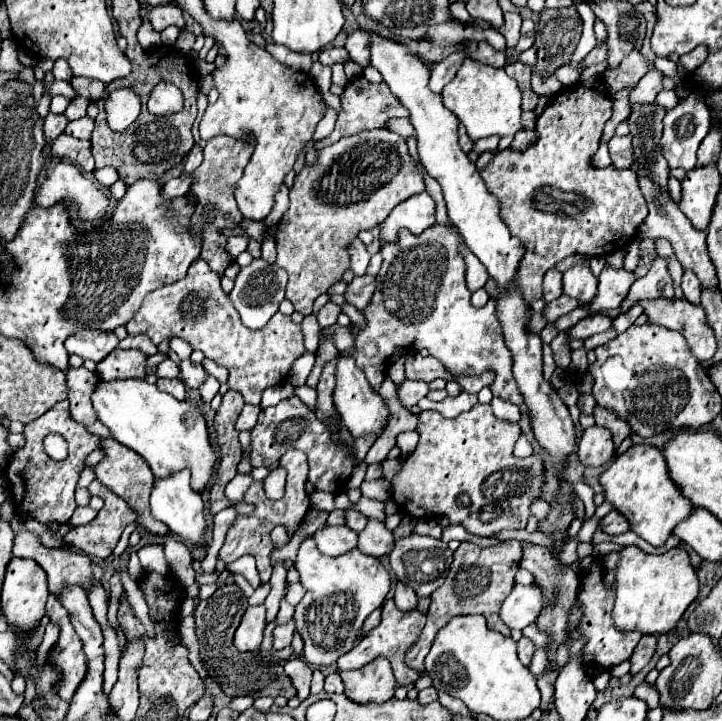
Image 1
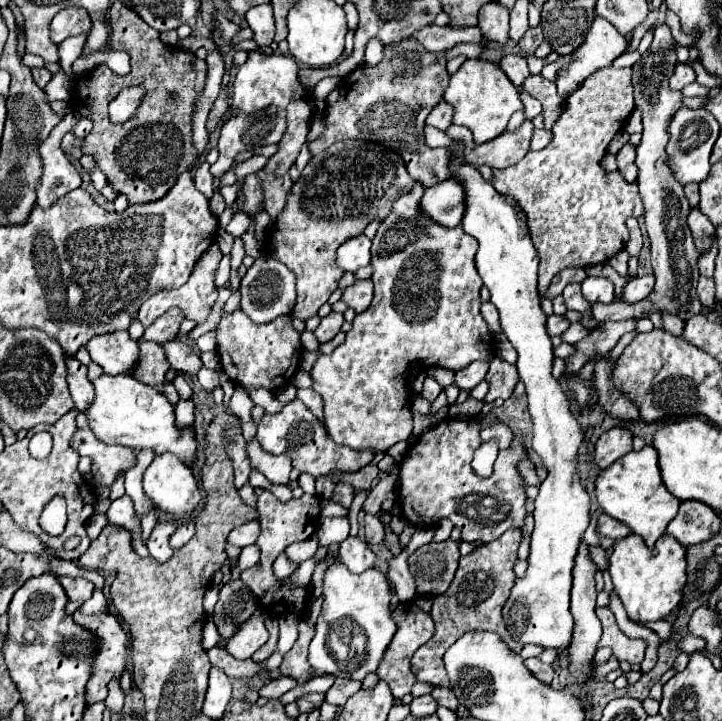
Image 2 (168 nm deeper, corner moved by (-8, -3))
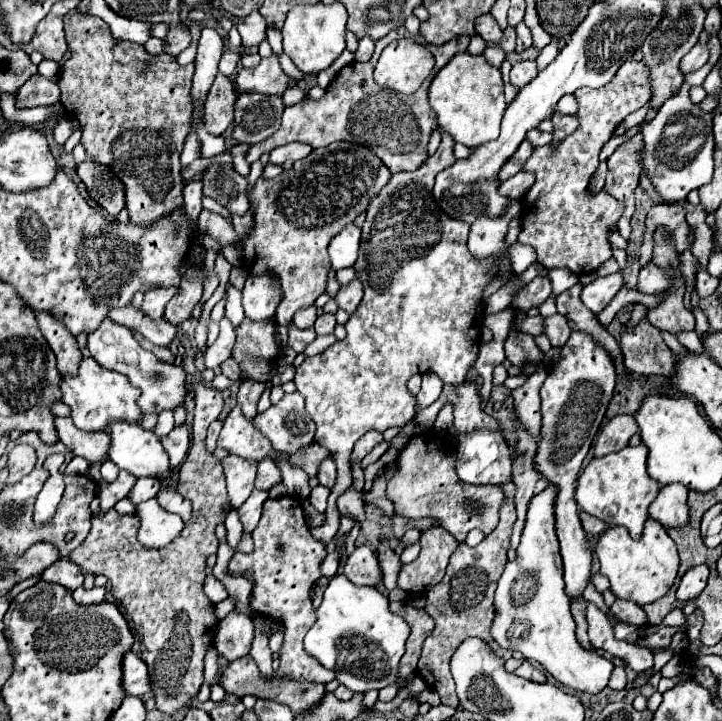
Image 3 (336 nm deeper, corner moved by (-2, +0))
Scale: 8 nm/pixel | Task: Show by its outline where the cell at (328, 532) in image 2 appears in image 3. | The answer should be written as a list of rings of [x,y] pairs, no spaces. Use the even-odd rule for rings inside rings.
[[[324,485],[312,487],[308,499],[310,499],[310,503],[314,505],[314,509],[316,509],[318,513],[324,513],[324,511],[326,511],[326,499],[328,499],[328,495],[330,495],[330,489],[328,489],[328,487],[324,487]]]

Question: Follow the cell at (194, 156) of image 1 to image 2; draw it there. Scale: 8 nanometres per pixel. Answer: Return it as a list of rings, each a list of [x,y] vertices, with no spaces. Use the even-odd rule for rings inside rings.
[[[200,162],[194,170],[194,182],[196,182],[196,188],[200,192],[204,192],[208,198],[212,196],[212,174],[210,174],[210,164],[208,162]]]

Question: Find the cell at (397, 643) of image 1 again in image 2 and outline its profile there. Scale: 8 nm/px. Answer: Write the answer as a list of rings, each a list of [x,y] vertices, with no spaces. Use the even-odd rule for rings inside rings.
[[[408,602],[408,604],[398,604],[396,610],[392,612],[392,616],[394,616],[394,622],[396,622],[398,630],[396,630],[396,634],[394,634],[394,638],[392,638],[388,650],[384,652],[384,658],[380,660],[380,666],[378,666],[376,674],[378,674],[380,680],[384,680],[386,684],[390,684],[390,690],[392,690],[394,698],[402,698],[402,696],[410,694],[410,690],[412,690],[412,686],[414,686],[414,682],[416,682],[416,678],[414,678],[414,674],[412,674],[412,670],[410,670],[410,658],[412,658],[412,654],[414,654],[424,642],[428,642],[428,640],[432,638],[432,634],[434,634],[434,622],[432,622],[430,614],[422,612],[422,610],[420,610],[416,604],[412,604],[412,602]]]

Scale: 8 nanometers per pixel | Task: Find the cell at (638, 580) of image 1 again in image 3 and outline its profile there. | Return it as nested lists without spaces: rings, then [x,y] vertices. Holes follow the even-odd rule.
[[[648,519],[646,527],[642,531],[642,537],[634,541],[626,527],[610,527],[606,529],[596,543],[596,557],[600,561],[602,575],[610,581],[610,589],[616,597],[634,601],[638,605],[652,603],[666,595],[666,591],[672,587],[676,573],[678,573],[678,551],[670,535],[666,533],[666,527],[656,523],[656,519]]]

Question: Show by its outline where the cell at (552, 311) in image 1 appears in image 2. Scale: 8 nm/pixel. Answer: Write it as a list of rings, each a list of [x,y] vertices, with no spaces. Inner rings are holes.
[[[654,30],[654,40],[642,58],[632,66],[632,86],[634,86],[634,102],[636,108],[642,112],[642,140],[636,146],[636,166],[638,166],[638,188],[644,202],[644,220],[646,220],[646,232],[650,236],[652,244],[652,266],[654,274],[660,274],[660,280],[654,286],[654,292],[636,302],[626,304],[620,300],[614,300],[610,304],[594,302],[590,304],[590,314],[596,322],[602,320],[626,320],[634,316],[648,316],[650,312],[672,312],[680,316],[682,320],[688,320],[696,316],[702,310],[702,304],[696,296],[696,282],[698,282],[698,250],[692,240],[692,232],[686,224],[686,216],[690,210],[690,204],[684,196],[682,186],[672,178],[672,170],[668,166],[668,122],[672,122],[676,110],[682,106],[682,94],[672,92],[668,88],[668,78],[672,76],[672,70],[676,66],[676,52],[670,48],[672,34],[670,30]]]

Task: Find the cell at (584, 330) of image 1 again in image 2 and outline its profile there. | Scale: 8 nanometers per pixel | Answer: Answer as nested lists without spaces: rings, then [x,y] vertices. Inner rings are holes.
[[[572,324],[572,326],[562,334],[562,340],[568,342],[568,344],[578,344],[586,334],[588,334],[588,328],[584,328],[582,324]]]

